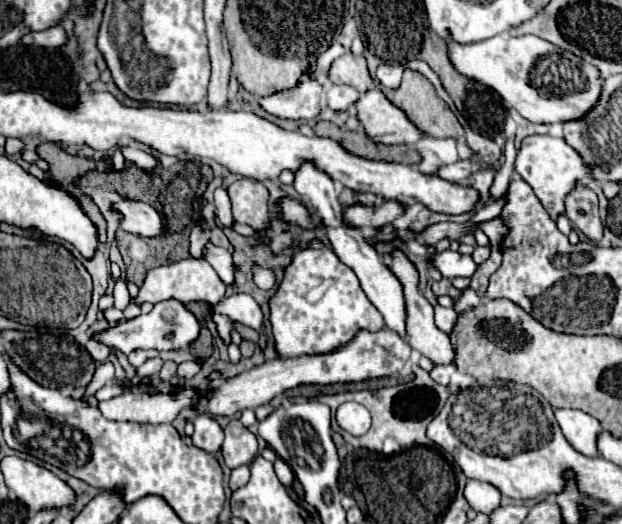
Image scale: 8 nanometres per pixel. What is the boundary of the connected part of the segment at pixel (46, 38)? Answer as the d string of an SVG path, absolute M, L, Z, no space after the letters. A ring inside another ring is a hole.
M56 25L56 27L48 27L44 31L32 31L32 33L24 35L22 43L24 45L40 45L40 47L44 47L44 45L56 45L58 47L58 45L66 43L66 33L60 25Z

